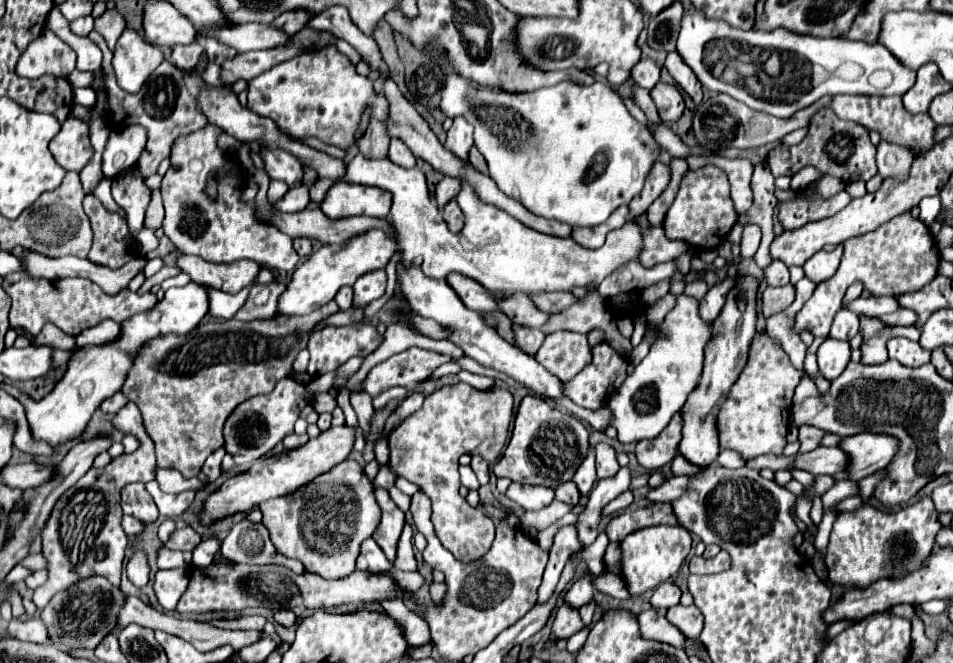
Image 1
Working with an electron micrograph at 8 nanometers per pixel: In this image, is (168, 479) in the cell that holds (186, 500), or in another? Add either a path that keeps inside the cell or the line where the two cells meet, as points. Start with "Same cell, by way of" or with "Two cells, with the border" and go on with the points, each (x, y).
Two cells, with the border (155, 481), (158, 482), (159, 489), (162, 492), (170, 493), (173, 495), (184, 492)

